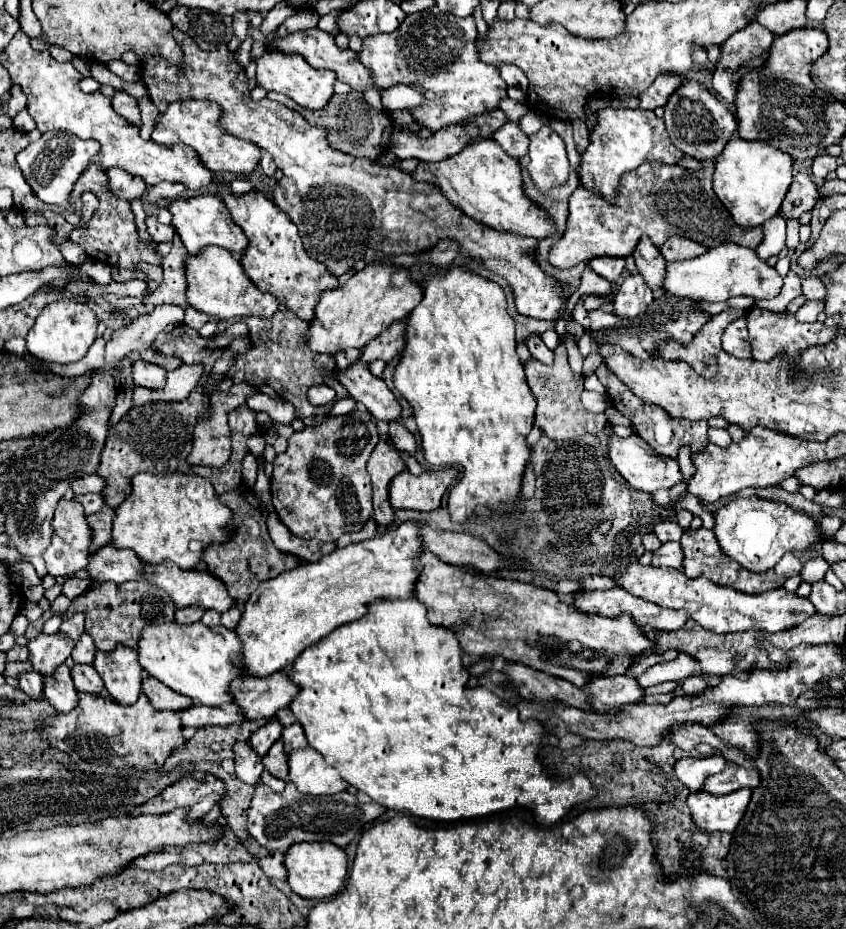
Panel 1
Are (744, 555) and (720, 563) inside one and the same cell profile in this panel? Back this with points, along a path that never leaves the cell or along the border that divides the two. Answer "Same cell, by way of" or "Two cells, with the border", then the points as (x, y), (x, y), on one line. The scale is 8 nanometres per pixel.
Two cells, with the border (713, 529), (722, 552), (733, 558), (746, 570), (751, 570), (751, 573), (761, 574), (766, 573), (768, 570), (773, 570), (787, 553), (798, 555)

